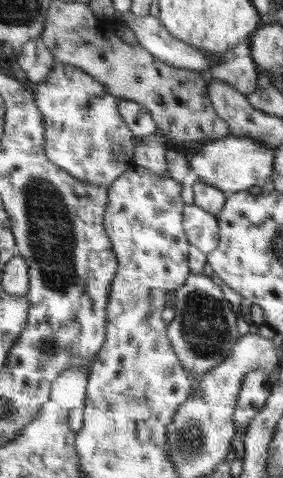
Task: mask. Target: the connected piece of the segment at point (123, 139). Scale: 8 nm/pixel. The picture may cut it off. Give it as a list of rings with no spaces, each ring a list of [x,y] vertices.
[[[57,62],[54,63],[54,69],[48,73],[48,77],[34,84],[31,91],[38,110],[44,115],[44,152],[50,162],[62,167],[76,179],[97,187],[109,187],[128,169],[133,162],[135,147],[132,132],[118,111],[117,98],[106,93],[102,84],[92,75],[78,67]]]

